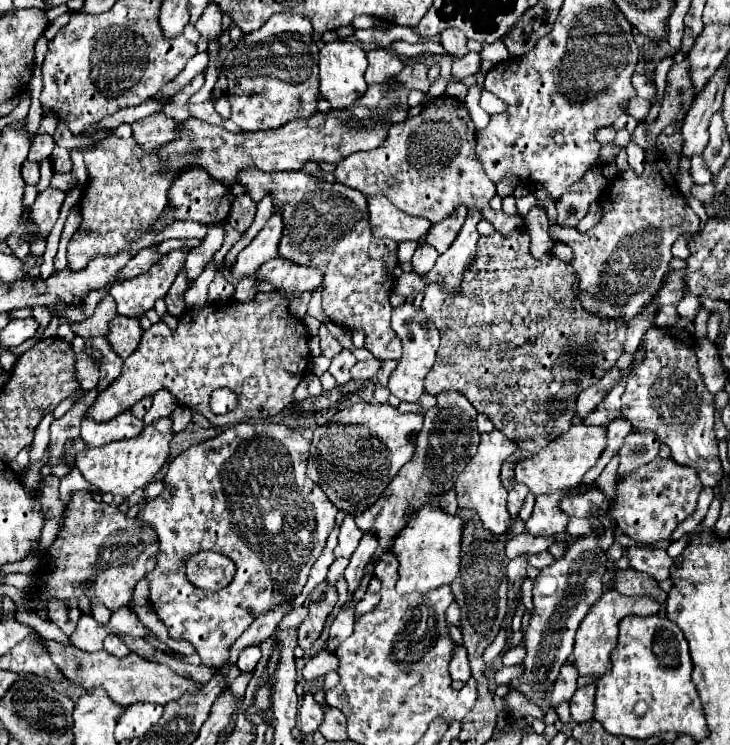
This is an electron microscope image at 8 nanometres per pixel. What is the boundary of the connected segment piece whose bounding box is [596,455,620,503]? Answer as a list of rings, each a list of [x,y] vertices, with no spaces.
[[[615,455],[602,471],[596,482],[610,503],[612,503],[612,500],[615,498],[615,473],[619,465],[619,460],[620,456]]]

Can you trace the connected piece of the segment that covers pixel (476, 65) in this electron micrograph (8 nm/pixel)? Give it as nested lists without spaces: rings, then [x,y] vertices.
[[[468,52],[464,58],[460,58],[452,64],[452,76],[458,80],[462,80],[470,74],[476,74],[478,70],[480,70],[480,56],[476,52]]]

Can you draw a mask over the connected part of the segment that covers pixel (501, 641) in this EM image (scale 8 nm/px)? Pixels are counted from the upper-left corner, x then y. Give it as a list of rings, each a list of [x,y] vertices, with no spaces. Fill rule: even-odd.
[[[502,628],[494,641],[490,644],[490,646],[484,651],[482,655],[482,659],[486,663],[487,666],[489,666],[489,670],[495,672],[494,669],[494,658],[500,654],[500,652],[503,650],[504,645],[506,641],[506,630],[505,628]]]

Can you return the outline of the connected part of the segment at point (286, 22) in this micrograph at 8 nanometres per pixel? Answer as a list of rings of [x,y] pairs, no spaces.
[[[274,14],[260,30],[242,36],[240,40],[236,41],[236,46],[246,46],[246,44],[254,44],[254,42],[262,42],[270,36],[276,36],[280,32],[298,32],[298,34],[310,34],[312,24],[308,18],[304,16],[292,16],[292,14]]]

